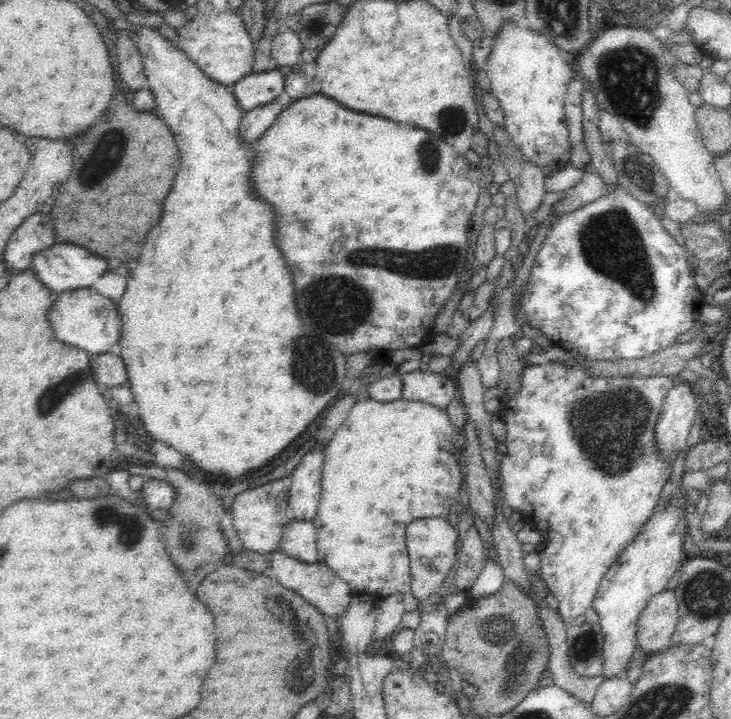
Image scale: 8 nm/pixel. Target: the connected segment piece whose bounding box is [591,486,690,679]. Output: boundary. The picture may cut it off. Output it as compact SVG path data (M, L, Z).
M680 486L662 511L655 511L642 526L636 538L620 552L618 560L606 570L591 605L599 615L599 626L604 635L602 650L604 679L624 677L634 650L637 648L637 624L642 610L655 596L666 591L666 586L686 561L682 543L689 527L684 514L689 510L689 493Z

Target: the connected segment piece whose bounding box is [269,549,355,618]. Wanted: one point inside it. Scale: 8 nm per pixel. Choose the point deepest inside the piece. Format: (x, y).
(318, 585)

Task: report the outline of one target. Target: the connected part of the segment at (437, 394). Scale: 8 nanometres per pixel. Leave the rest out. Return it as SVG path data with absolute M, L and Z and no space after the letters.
M414 371L401 376L401 398L407 401L420 401L446 410L452 400L458 398L456 384L446 374L432 371Z

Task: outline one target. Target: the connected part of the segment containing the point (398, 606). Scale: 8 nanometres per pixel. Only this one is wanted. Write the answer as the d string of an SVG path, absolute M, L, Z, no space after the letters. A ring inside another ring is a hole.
M392 594L378 606L373 641L383 640L388 634L395 634L401 628L400 621L405 613L404 595Z

